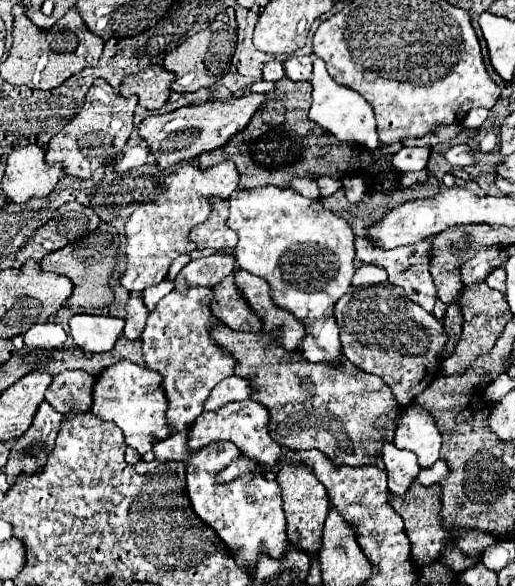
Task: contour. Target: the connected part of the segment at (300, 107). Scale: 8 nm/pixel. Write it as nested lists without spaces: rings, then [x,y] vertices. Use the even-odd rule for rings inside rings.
[[[287,76],[281,78],[275,84],[275,90],[265,94],[265,102],[245,126],[245,142],[229,140],[225,146],[213,152],[203,152],[199,156],[199,168],[233,160],[241,174],[241,188],[257,188],[267,184],[287,188],[287,182],[295,176],[331,176],[339,180],[345,178],[351,170],[359,170],[359,146],[337,140],[331,132],[309,120],[307,114],[311,108],[311,90],[313,88],[309,82],[293,82]]]

